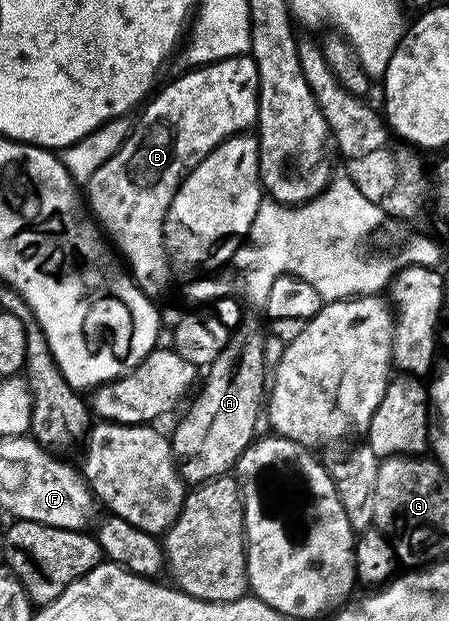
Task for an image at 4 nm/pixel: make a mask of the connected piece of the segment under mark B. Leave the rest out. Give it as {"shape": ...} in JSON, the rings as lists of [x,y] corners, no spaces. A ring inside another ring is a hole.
{"shape":[[[250,55],[226,57],[212,65],[191,67],[186,71],[188,73],[169,82],[163,90],[160,88],[142,106],[143,114],[136,119],[135,125],[133,121],[119,150],[105,159],[105,163],[101,163],[85,183],[85,201],[90,216],[95,218],[108,242],[117,250],[140,291],[152,299],[159,299],[173,278],[167,248],[163,245],[163,224],[179,184],[191,174],[197,163],[201,163],[201,159],[205,159],[205,155],[209,155],[209,151],[233,134],[250,130],[259,120],[259,76]]]}

